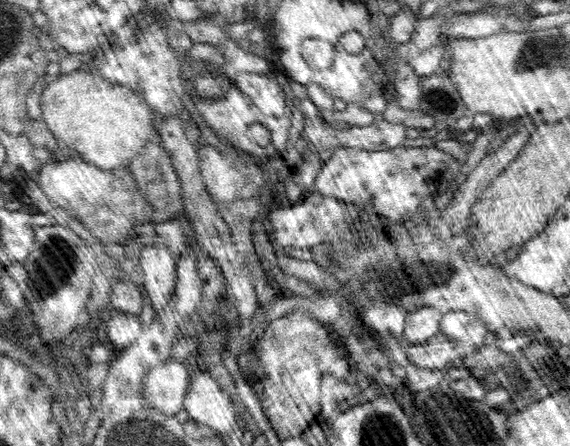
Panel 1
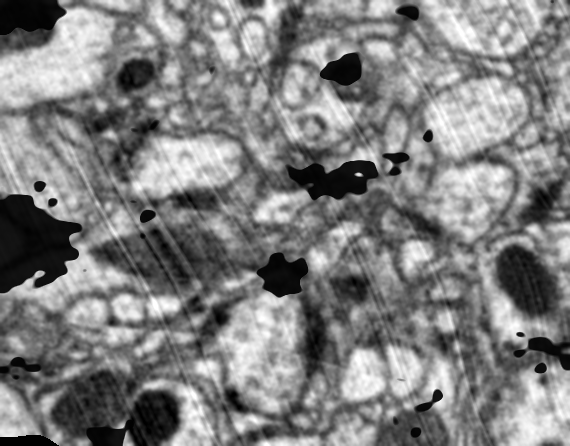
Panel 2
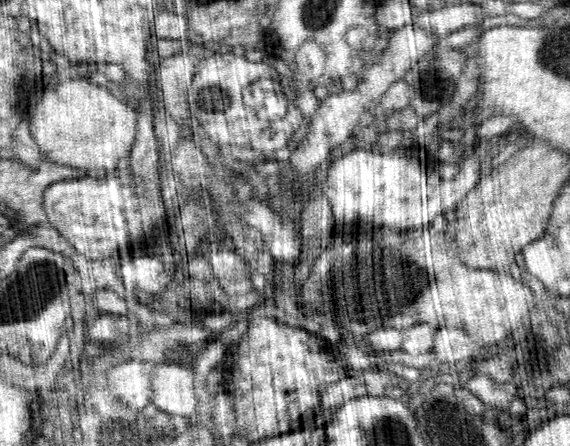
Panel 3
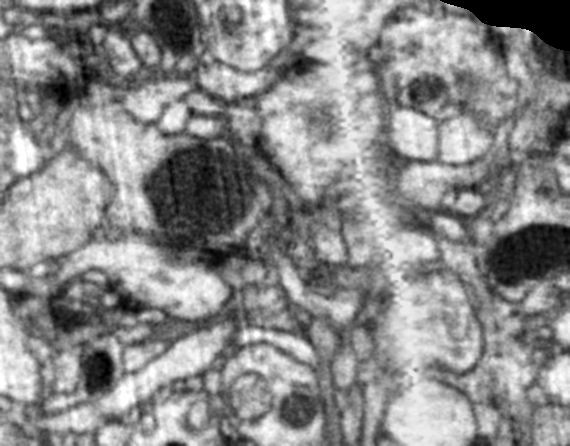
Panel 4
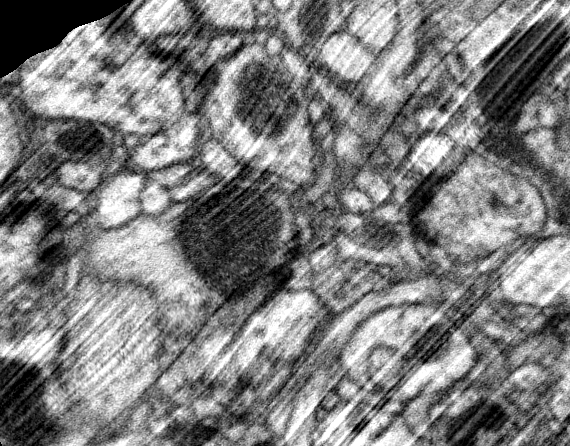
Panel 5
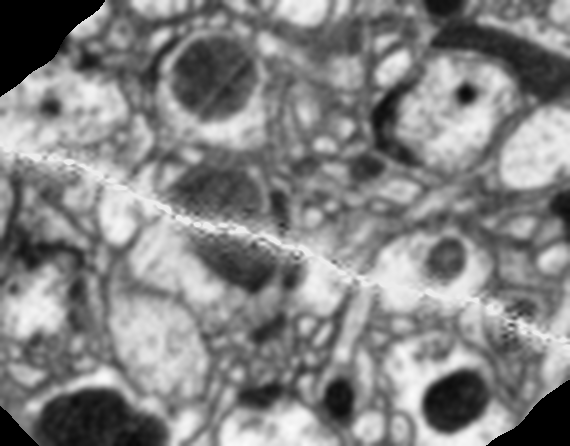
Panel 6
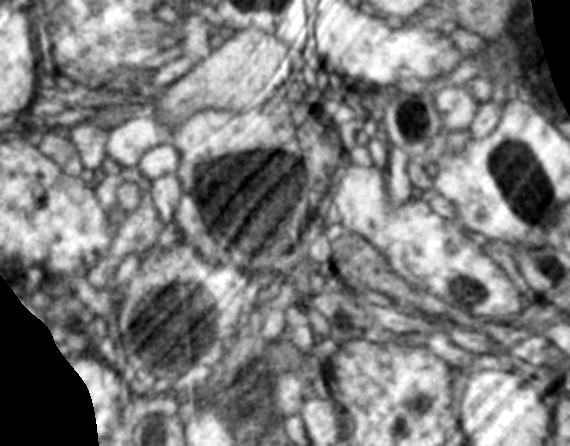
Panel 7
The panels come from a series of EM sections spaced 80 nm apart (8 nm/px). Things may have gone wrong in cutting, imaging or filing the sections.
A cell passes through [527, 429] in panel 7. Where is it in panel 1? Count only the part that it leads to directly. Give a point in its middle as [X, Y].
[107, 125]

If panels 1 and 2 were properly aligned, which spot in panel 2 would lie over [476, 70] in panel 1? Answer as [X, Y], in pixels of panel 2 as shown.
[96, 46]

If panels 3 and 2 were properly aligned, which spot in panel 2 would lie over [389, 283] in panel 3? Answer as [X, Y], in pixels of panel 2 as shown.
[161, 249]

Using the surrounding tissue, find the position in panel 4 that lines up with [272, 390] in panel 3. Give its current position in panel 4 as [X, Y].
[319, 113]

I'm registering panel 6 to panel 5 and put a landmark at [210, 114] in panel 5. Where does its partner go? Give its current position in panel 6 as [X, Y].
[160, 108]

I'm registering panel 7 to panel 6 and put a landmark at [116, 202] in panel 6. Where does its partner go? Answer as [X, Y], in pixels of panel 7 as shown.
[134, 141]

